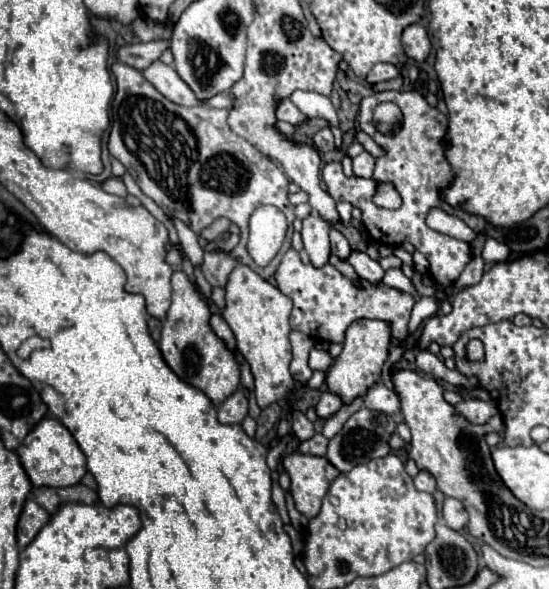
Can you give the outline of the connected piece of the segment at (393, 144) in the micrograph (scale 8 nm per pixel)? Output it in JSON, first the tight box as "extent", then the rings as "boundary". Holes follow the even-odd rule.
{"extent":[324,90,488,286],"boundary":[[[390,90],[390,92],[378,92],[378,94],[362,98],[358,124],[360,124],[360,130],[370,134],[374,138],[374,142],[386,150],[386,156],[376,160],[376,168],[372,174],[374,180],[348,180],[350,184],[332,184],[330,180],[324,180],[330,196],[336,202],[348,200],[352,206],[360,208],[362,210],[362,222],[364,222],[368,234],[378,244],[394,246],[394,244],[400,244],[404,240],[410,242],[418,252],[422,252],[428,258],[430,278],[442,286],[450,286],[472,258],[470,244],[428,228],[426,226],[428,210],[438,206],[438,208],[446,210],[448,214],[462,218],[472,230],[484,230],[488,220],[484,216],[480,216],[480,220],[478,220],[476,214],[468,214],[468,212],[454,208],[442,200],[442,192],[454,182],[454,170],[446,160],[448,118],[440,110],[428,106],[424,96],[418,94],[416,90],[410,90],[410,92],[392,92]],[[384,100],[396,102],[402,110],[402,128],[392,136],[380,134],[372,122],[374,108]],[[382,182],[390,182],[398,190],[398,194],[402,196],[402,206],[398,210],[386,210],[386,208],[380,208],[372,202],[372,196],[376,194],[376,186]]]}

